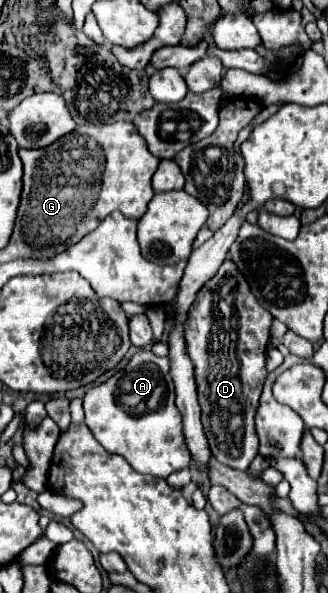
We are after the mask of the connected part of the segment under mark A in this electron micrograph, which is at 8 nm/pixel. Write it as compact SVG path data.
M139 350L123 370L87 390L83 408L85 424L99 444L107 452L125 456L137 472L167 478L171 472L189 466L191 456L185 448L181 412L175 406L175 388L165 356L161 358L149 350Z

